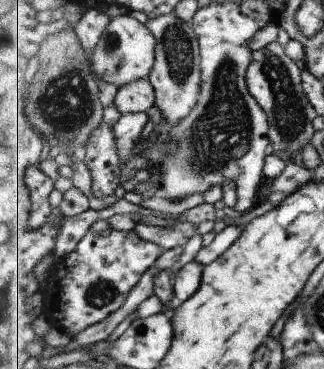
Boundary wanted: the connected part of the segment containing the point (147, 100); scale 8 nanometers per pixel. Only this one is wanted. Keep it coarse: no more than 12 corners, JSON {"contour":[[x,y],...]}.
{"contour":[[151,78],[119,88],[121,115],[146,113],[157,105]]}

